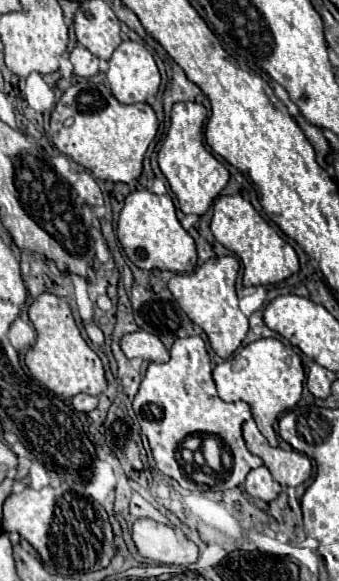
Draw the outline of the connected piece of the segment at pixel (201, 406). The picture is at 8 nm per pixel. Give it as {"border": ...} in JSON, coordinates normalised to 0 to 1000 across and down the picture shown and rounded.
{"border":[[[587,577],[522,583],[499,611],[504,614],[493,625],[445,625],[434,632],[422,656],[410,663],[410,673],[392,687],[392,707],[398,707],[404,728],[416,731],[416,742],[434,749],[463,807],[499,818],[504,824],[516,824],[534,838],[558,842],[558,824],[540,821],[540,811],[528,797],[516,793],[516,776],[552,749],[611,744],[658,756],[687,783],[687,804],[681,804],[676,824],[664,828],[664,838],[681,842],[711,835],[740,807],[776,800],[776,793],[758,783],[735,780],[711,749],[717,725],[740,718],[735,697],[723,690],[664,694],[646,687],[628,649],[622,649],[622,621],[617,621],[605,590]]]}

